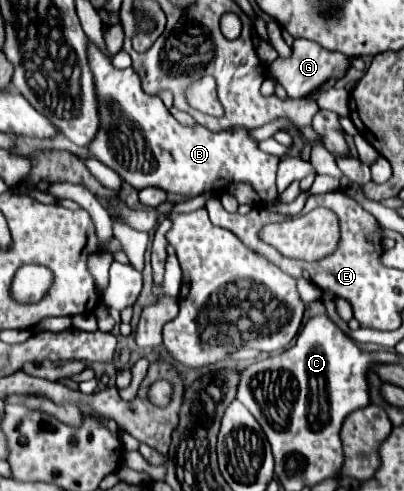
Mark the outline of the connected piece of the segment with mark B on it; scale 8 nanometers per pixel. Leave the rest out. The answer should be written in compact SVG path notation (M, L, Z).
M90 40L88 42L88 64L94 74L96 84L96 98L100 100L100 132L96 134L94 144L88 146L90 154L100 160L104 166L112 168L120 174L122 180L132 184L134 188L158 186L168 190L170 194L194 198L206 190L222 190L230 182L250 182L254 190L260 194L262 202L274 204L278 198L276 190L276 170L278 170L278 156L266 154L258 150L258 144L248 136L244 128L232 128L222 132L212 132L200 124L196 126L182 126L164 106L164 102L156 96L148 96L142 86L140 78L132 68L118 70L110 64L110 58Z

